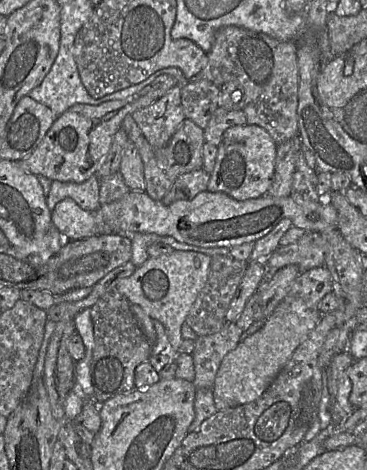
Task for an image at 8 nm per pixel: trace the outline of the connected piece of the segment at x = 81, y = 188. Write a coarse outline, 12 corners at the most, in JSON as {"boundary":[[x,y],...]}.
{"boundary":[[100,178],[82,183],[52,181],[46,200],[50,211],[72,198],[83,210],[101,206]]}

